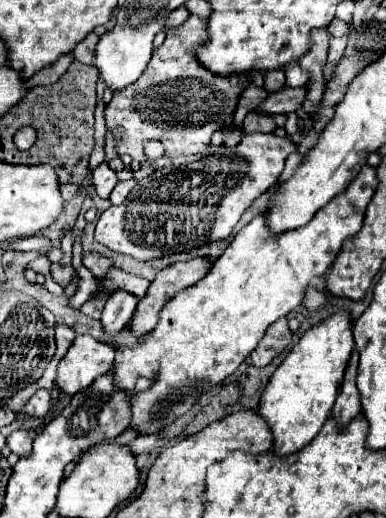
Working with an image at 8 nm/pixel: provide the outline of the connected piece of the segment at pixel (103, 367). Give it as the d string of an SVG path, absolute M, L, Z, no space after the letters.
M78 335L58 363L56 385L68 395L86 389L98 375L114 367L114 353L112 345L100 343L92 335Z

